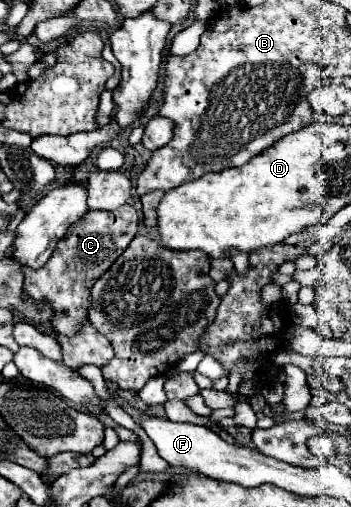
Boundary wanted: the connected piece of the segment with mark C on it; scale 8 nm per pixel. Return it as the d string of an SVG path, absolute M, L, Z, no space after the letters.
M126 204L112 212L88 210L70 230L66 238L58 242L54 254L42 270L24 274L24 292L34 300L48 302L54 306L54 330L60 334L76 334L78 326L88 318L88 300L92 284L110 268L110 264L126 250L130 240L136 236L138 214L132 204Z

